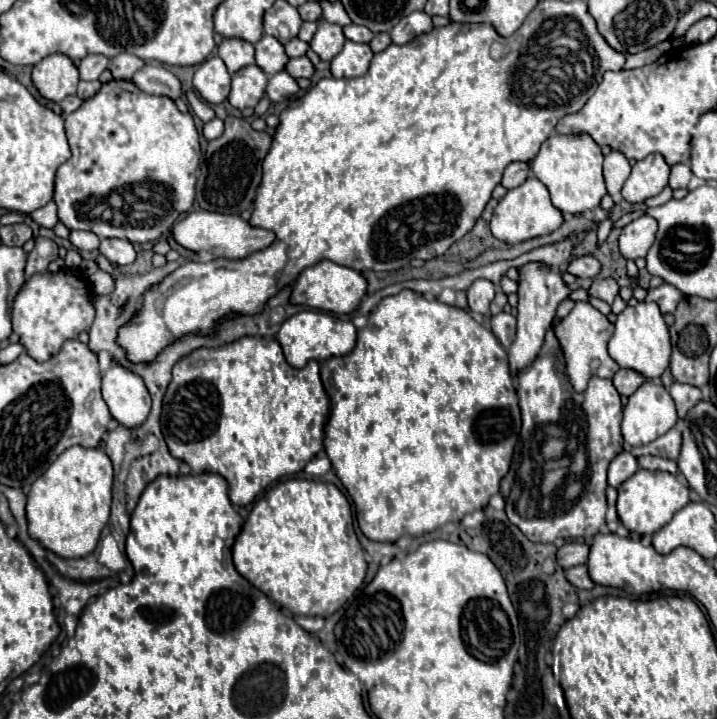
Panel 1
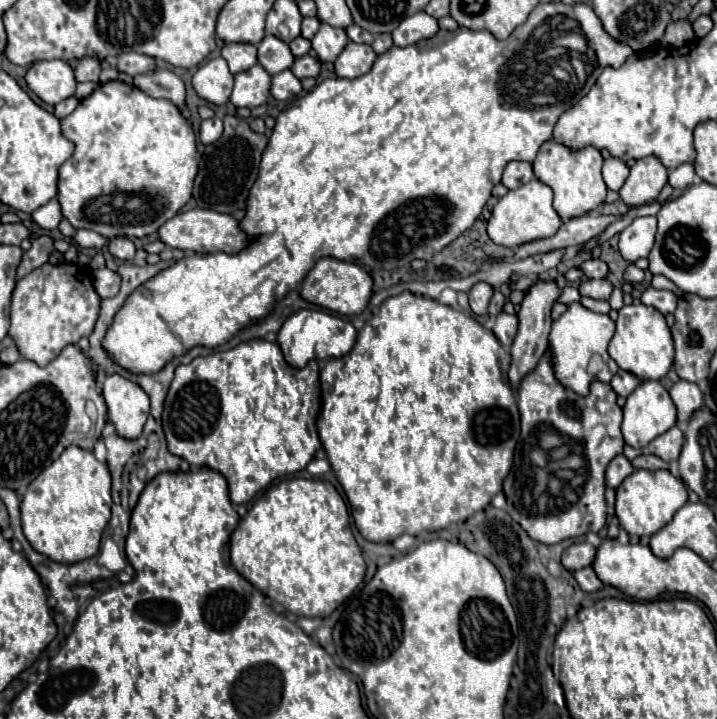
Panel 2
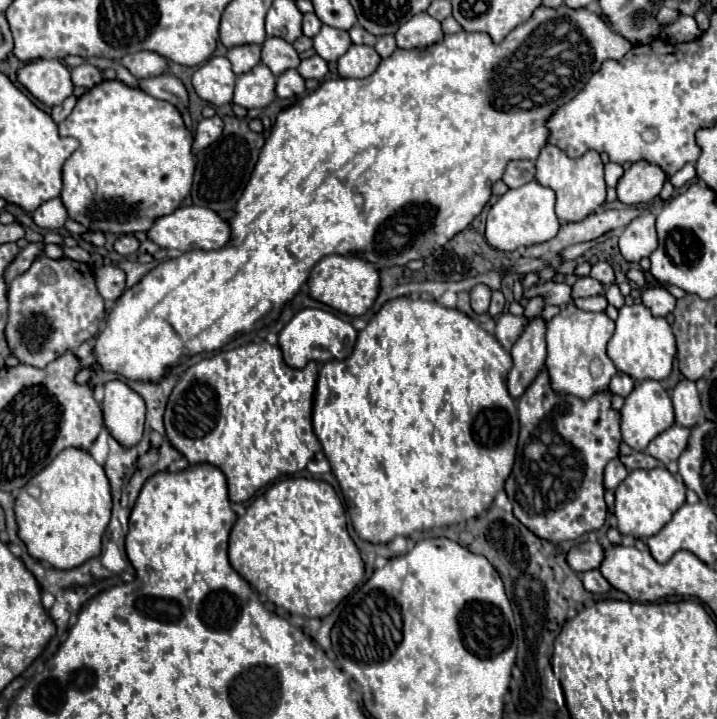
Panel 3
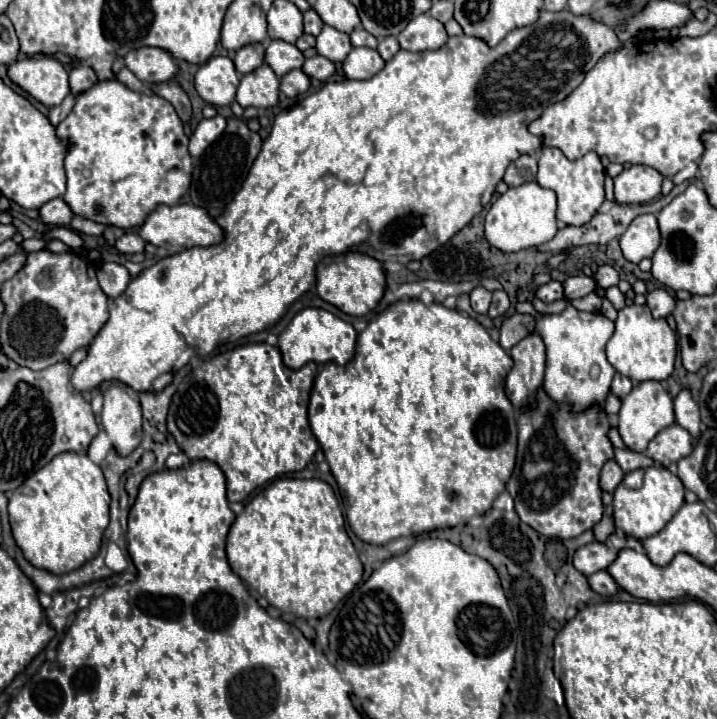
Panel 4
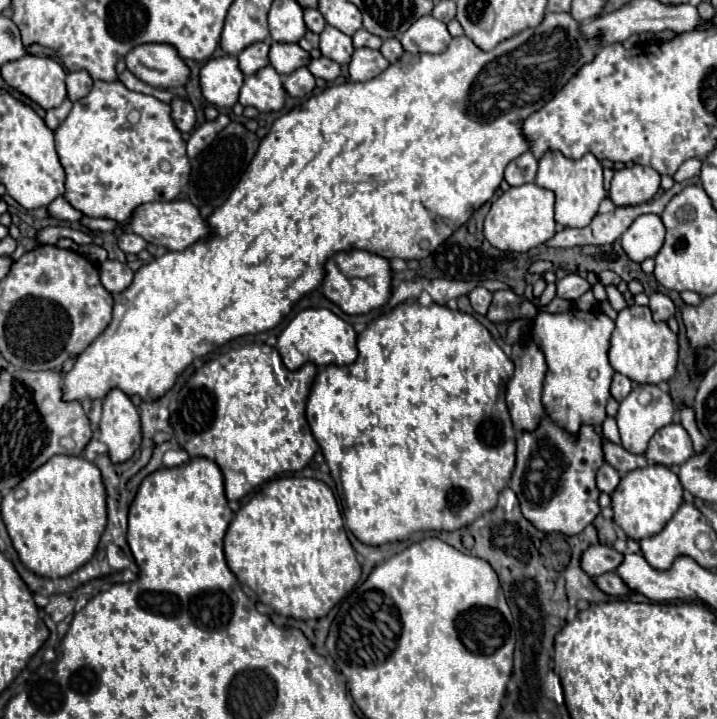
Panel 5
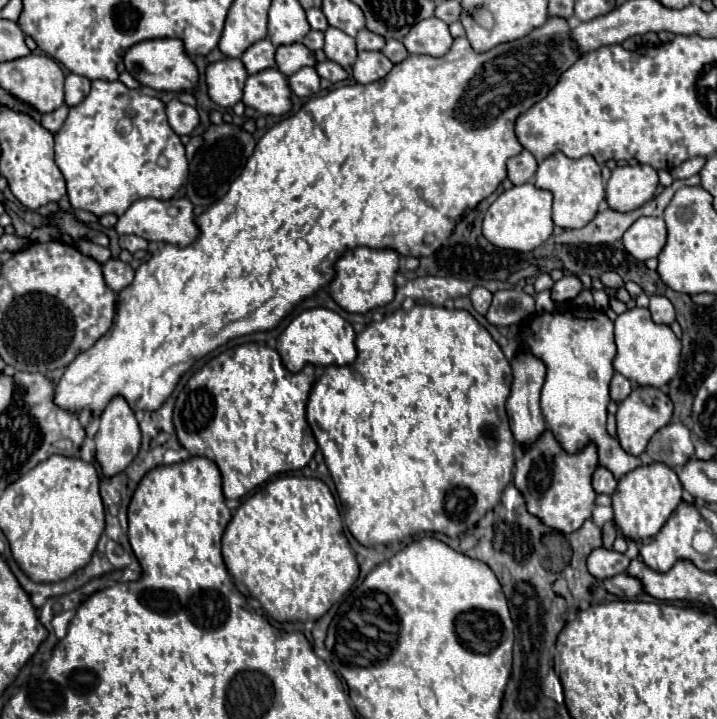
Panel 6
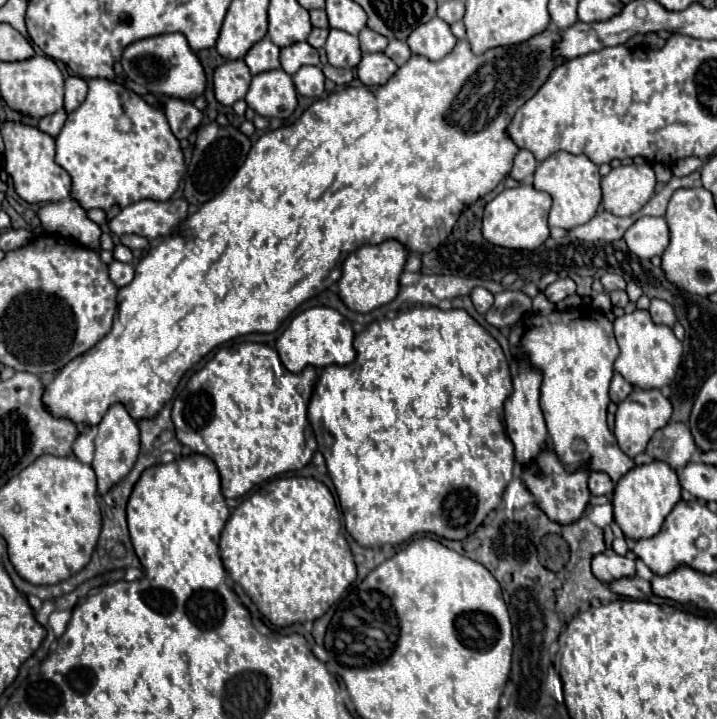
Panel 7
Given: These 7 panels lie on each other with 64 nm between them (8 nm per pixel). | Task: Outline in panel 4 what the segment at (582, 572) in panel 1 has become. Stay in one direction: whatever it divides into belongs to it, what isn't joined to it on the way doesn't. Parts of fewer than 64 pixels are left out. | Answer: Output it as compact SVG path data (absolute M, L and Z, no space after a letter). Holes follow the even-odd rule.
M600 570L600 572L590 574L590 576L588 576L588 584L590 584L590 588L592 588L594 592L604 594L604 596L612 596L612 594L616 594L616 590L618 590L616 582L612 580L612 576L610 576L606 570Z

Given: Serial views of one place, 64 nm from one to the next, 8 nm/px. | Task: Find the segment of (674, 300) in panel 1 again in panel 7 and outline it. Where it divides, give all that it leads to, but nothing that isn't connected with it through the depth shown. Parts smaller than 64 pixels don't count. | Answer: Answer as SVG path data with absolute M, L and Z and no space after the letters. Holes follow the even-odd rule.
M652 298L652 304L650 304L650 316L652 316L652 322L656 322L656 324L674 326L674 322L676 322L674 308L672 308L666 300L658 300L658 298Z

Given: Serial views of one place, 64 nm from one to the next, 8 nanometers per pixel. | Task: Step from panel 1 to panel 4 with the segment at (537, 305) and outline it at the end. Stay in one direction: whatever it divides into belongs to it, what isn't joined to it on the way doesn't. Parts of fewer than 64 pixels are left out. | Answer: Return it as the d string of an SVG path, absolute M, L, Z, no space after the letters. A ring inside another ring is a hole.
M528 334L510 350L510 356L514 366L506 378L506 396L516 408L524 404L534 406L534 392L544 380L546 362L546 348L540 334Z

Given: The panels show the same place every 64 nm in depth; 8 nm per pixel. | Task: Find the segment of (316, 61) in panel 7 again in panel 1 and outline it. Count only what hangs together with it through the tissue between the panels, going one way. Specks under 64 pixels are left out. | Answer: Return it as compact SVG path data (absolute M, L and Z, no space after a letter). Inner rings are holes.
M262 36L256 44L256 64L266 72L266 74L276 74L284 70L288 56L284 52L284 46L274 38L274 36Z

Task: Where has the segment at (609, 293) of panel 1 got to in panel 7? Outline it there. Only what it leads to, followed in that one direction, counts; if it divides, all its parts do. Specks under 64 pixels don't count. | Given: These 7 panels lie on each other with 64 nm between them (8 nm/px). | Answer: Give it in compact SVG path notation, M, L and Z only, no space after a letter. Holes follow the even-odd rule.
M560 278L560 280L556 280L554 284L550 284L550 286L544 290L544 294L546 294L546 298L548 298L550 302L556 304L556 302L560 302L560 300L576 294L576 282L574 282L572 278Z

